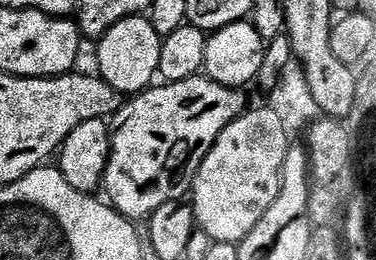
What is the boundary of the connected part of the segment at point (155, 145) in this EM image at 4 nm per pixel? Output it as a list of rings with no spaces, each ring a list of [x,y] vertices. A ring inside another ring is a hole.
[[[198,74],[183,82],[158,83],[126,99],[123,107],[111,117],[109,161],[103,181],[103,192],[106,192],[104,195],[108,203],[120,216],[136,222],[148,221],[155,214],[155,210],[159,210],[159,206],[167,202],[188,197],[199,166],[203,158],[207,158],[211,146],[215,146],[219,134],[223,134],[227,125],[246,112],[245,95],[240,88],[219,86],[219,82],[204,74]]]

